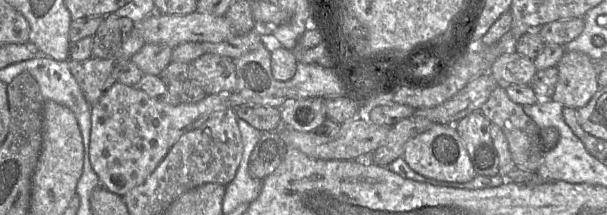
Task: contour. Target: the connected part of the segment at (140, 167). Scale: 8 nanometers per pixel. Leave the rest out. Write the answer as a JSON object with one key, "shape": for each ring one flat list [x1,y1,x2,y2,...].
{"shape":[[114,83,91,106,89,158,100,186,123,197,145,182,185,133,201,126,213,112,243,102,238,93,208,94,196,103,169,105,151,98,136,86]]}

